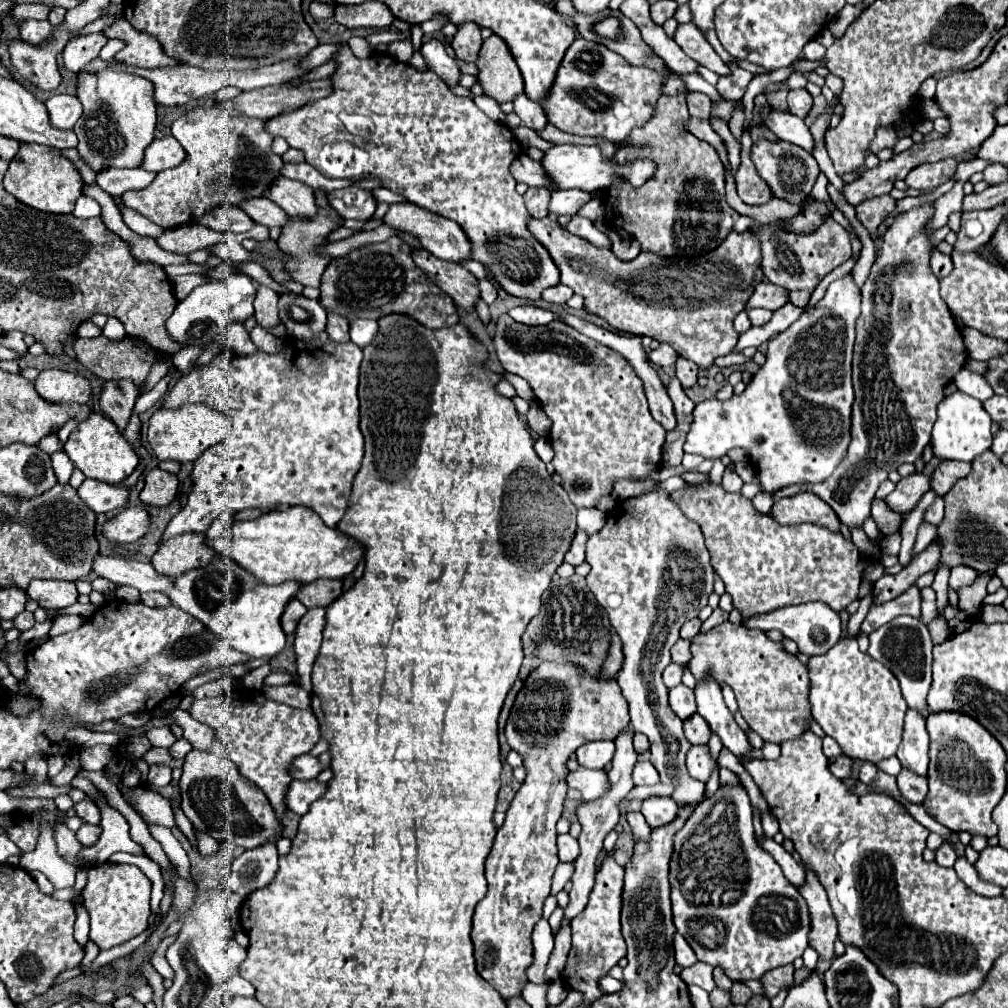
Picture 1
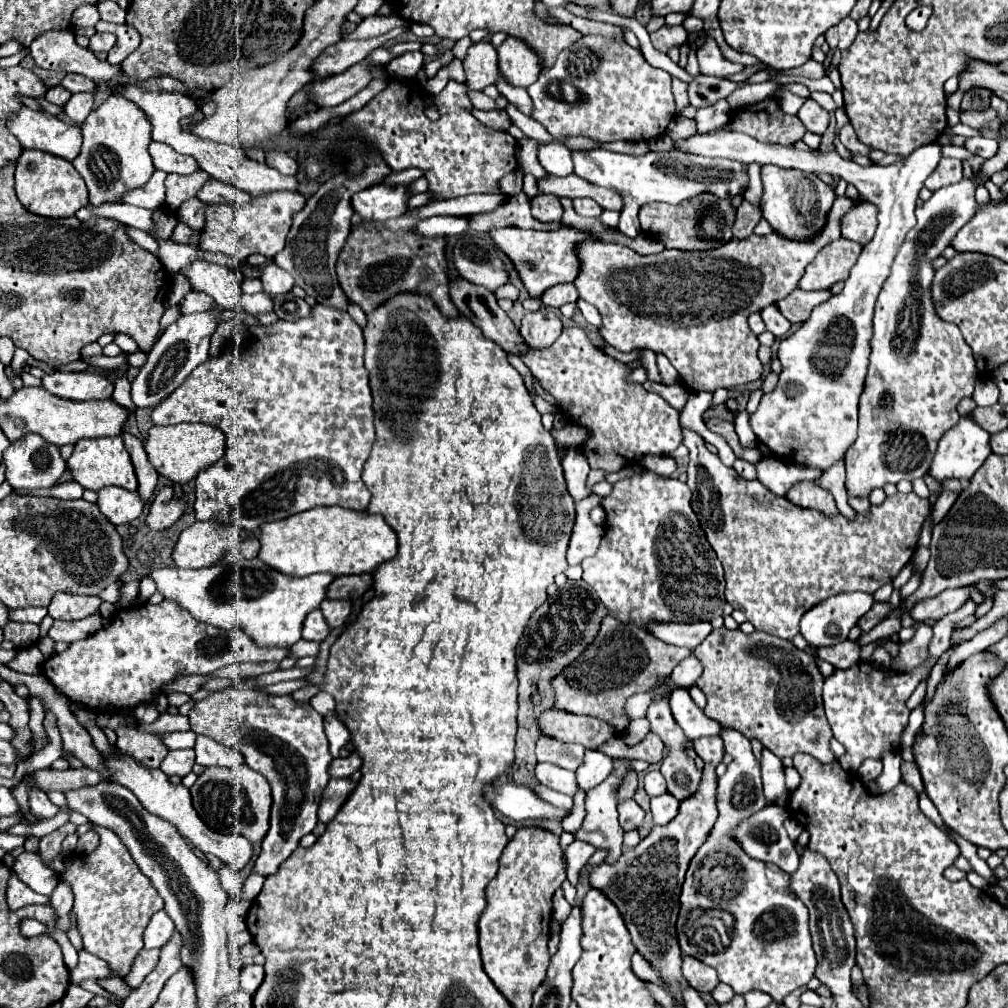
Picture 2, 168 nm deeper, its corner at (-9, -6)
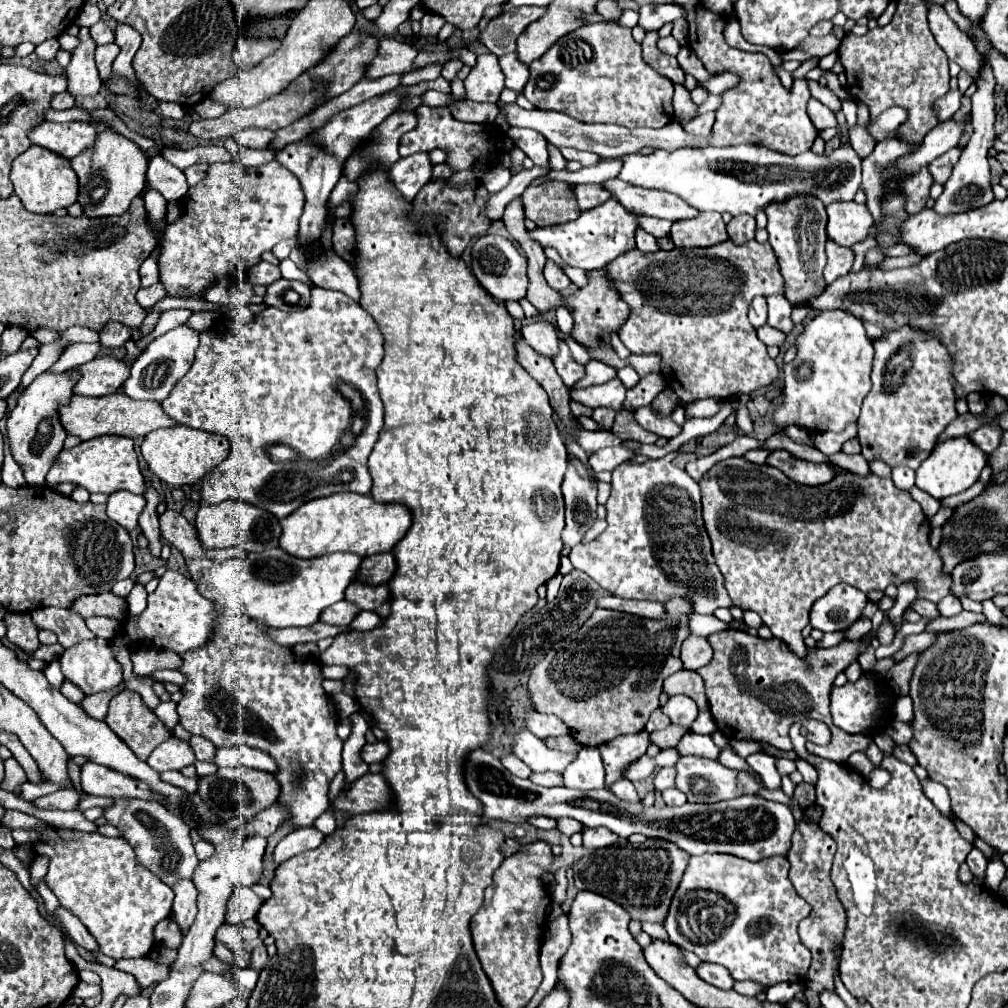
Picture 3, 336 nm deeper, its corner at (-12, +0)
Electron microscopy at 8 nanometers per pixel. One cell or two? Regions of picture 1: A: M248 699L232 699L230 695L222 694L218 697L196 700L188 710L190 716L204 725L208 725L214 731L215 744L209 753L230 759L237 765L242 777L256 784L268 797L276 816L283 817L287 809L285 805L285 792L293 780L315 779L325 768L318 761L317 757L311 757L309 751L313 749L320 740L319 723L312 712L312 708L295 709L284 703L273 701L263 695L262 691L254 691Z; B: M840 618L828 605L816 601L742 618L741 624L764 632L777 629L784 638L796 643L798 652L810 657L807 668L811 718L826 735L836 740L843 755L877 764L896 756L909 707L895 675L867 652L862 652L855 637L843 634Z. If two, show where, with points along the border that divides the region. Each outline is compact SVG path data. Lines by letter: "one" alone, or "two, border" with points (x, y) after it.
A: two, border (307, 754), (298, 755), (290, 763), (289, 775), (293, 779)
B: two, border (844, 635), (826, 652), (810, 657)

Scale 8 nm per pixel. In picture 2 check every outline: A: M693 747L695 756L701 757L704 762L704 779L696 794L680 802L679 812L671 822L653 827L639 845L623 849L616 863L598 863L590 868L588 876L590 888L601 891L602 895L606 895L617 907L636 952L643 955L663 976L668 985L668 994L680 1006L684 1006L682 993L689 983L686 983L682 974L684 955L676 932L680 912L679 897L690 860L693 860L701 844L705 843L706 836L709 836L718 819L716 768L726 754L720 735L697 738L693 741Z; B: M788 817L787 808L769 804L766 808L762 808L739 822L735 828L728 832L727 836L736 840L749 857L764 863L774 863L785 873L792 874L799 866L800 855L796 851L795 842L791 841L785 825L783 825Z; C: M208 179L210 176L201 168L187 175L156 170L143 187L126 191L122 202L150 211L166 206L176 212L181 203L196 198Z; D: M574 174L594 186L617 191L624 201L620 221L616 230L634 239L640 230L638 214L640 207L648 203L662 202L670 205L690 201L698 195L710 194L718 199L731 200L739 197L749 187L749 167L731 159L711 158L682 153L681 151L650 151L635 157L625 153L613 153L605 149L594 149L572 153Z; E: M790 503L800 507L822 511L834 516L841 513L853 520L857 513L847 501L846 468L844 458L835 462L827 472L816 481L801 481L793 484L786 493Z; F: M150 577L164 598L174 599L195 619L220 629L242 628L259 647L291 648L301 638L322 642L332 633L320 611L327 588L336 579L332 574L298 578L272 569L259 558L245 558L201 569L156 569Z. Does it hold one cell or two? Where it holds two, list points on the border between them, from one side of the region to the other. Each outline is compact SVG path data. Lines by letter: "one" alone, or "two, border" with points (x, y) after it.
A: one
B: one
C: two, border (167, 174), (164, 180), (165, 205)
D: one
E: two, border (815, 482), (822, 485), (832, 495), (836, 509), (839, 512)
F: two, border (319, 609), (315, 608), (304, 619), (301, 627), (302, 637)

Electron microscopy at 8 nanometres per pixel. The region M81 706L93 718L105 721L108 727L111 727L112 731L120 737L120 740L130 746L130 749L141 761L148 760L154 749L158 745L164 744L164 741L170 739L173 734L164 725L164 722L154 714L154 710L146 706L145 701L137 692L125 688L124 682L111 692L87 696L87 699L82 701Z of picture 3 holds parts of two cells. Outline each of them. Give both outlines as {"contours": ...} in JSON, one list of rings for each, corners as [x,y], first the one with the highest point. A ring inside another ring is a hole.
{"contours":[[[[123,682],[119,685],[119,688],[116,688],[116,690],[112,690],[111,692],[102,692],[87,696],[87,699],[84,699],[81,703],[82,709],[87,711],[93,718],[105,721],[109,711],[110,700],[114,695],[117,695],[117,693],[124,690],[124,688]]],[[[126,688],[114,695],[109,703],[108,715],[105,719],[108,727],[124,741],[130,749],[134,751],[136,757],[141,761],[148,760],[150,754],[158,745],[164,744],[164,741],[172,737],[173,732],[168,730],[164,722],[154,714],[154,710],[146,706],[145,701],[137,692],[129,691]]]]}

